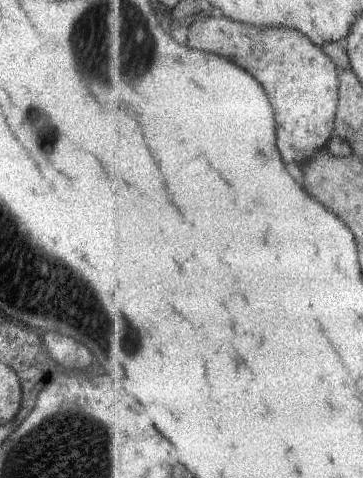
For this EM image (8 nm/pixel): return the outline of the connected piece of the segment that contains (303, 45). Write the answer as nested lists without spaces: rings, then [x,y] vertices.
[[[209,17],[189,27],[189,47],[213,51],[217,55],[237,61],[249,69],[273,101],[277,113],[279,149],[287,163],[307,161],[325,149],[335,135],[335,121],[340,103],[340,74],[333,61],[315,47],[306,35],[293,29],[251,27],[228,17]]]

